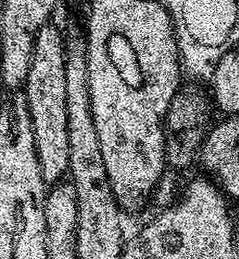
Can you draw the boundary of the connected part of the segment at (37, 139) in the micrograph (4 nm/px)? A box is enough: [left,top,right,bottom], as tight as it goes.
[22,23,70,187]

